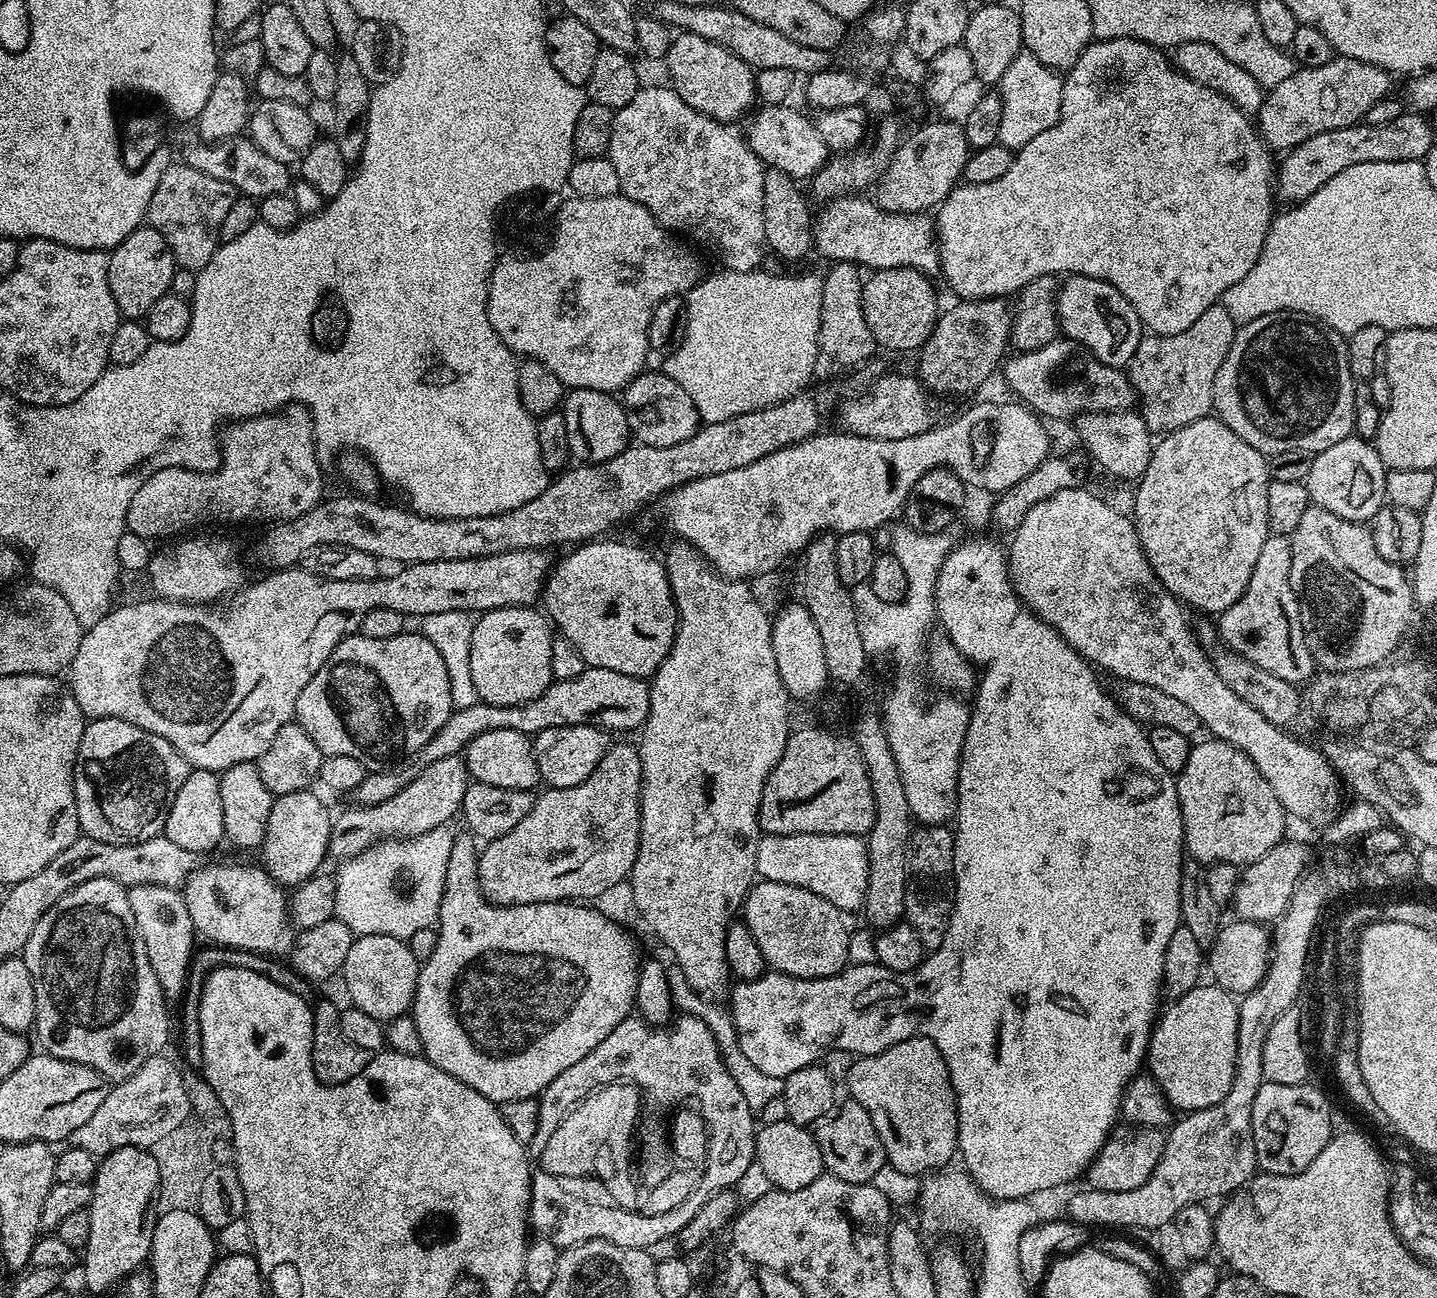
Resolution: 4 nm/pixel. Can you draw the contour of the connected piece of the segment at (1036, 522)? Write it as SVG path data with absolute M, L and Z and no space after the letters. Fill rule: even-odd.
M1077 486L1059 490L1053 497L1038 502L1024 518L1018 521L1015 528L1016 533L1012 536L1012 545L1007 545L1006 555L1008 558L1008 575L1012 578L1012 586L1016 589L1016 595L1032 609L1032 613L1038 619L1046 621L1074 651L1080 653L1089 664L1097 669L1109 668L1120 679L1120 682L1127 682L1129 684L1142 682L1146 686L1155 686L1156 689L1163 690L1166 694L1178 698L1186 706L1190 706L1190 710L1194 710L1194 714L1198 714L1200 723L1206 729L1206 732L1208 728L1207 735L1209 737L1221 740L1238 750L1242 750L1242 754L1246 754L1252 759L1254 766L1258 766L1262 778L1266 778L1266 782L1270 782L1270 790L1274 790L1278 802L1283 806L1285 813L1289 817L1297 816L1300 820L1322 820L1321 822L1328 822L1340 812L1342 808L1342 801L1340 802L1342 781L1331 762L1325 758L1323 751L1319 747L1311 748L1310 745L1303 744L1300 740L1295 740L1292 737L1293 733L1291 731L1274 726L1269 720L1262 718L1262 714L1258 714L1258 710L1254 710L1254 706L1250 706L1250 702L1242 702L1242 698L1238 698L1238 694L1234 694L1234 690L1230 690L1230 686L1226 686L1226 682L1222 682L1222 678L1218 678L1218 674L1212 668L1212 661L1208 659L1207 652L1196 643L1193 629L1190 627L1190 620L1188 624L1187 618L1184 617L1185 609L1180 601L1176 597L1171 596L1160 585L1156 575L1152 573L1150 562L1140 545L1135 523L1129 517L1127 520L1118 509L1111 508L1102 497L1095 496L1092 492L1087 492L1084 486Z

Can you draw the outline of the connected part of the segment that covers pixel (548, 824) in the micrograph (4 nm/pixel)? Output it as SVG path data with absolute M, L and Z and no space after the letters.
M613 743L609 747L608 753L602 758L602 762L594 770L594 774L590 774L590 778L586 778L586 782L578 782L578 786L570 786L569 788L550 788L545 787L541 796L537 795L532 802L530 814L526 814L526 818L522 818L522 822L518 822L518 826L514 826L514 830L510 830L510 834L502 834L502 838L497 840L489 840L483 845L484 849L480 852L480 861L475 861L474 876L480 885L480 891L484 893L484 897L488 899L488 903L497 906L507 906L510 904L554 904L557 902L588 902L591 896L600 896L603 892L611 890L615 884L620 884L629 879L632 867L636 861L638 854L638 846L640 845L640 775L642 774L642 766L640 765L640 753L635 747L632 748L628 744Z

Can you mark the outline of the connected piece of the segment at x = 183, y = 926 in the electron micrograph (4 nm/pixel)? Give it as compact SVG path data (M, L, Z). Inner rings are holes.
M134 886L128 889L128 897L142 946L146 946L150 966L158 978L158 986L164 991L164 999L179 1001L184 995L188 971L194 959L192 943L198 940L198 933L192 927L190 910L186 910L184 893L166 886Z

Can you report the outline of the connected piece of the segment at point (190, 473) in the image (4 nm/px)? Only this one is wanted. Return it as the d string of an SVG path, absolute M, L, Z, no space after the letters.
M287 404L284 409L277 411L275 414L266 416L252 416L248 420L238 420L227 425L228 433L222 436L222 463L214 472L195 472L189 468L163 468L158 470L158 474L154 474L150 478L146 478L142 482L142 486L138 486L138 494L134 494L134 502L130 513L130 531L138 534L142 539L149 542L155 540L163 541L165 538L176 538L181 534L187 533L189 530L196 530L199 524L208 524L211 520L268 520L267 522L283 522L293 520L302 514L306 514L315 504L319 504L322 499L320 491L324 488L324 480L320 477L320 467L322 461L316 454L316 435L314 434L314 426L312 425L312 413L302 404Z

